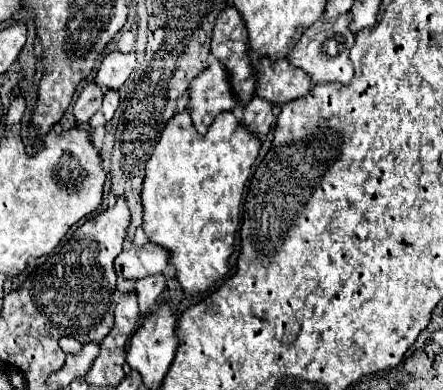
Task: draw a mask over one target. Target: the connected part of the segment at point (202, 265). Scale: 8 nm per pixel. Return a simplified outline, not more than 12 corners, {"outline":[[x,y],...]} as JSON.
{"outline":[[174,114],[146,164],[150,242],[188,296],[230,272],[262,140]]}

